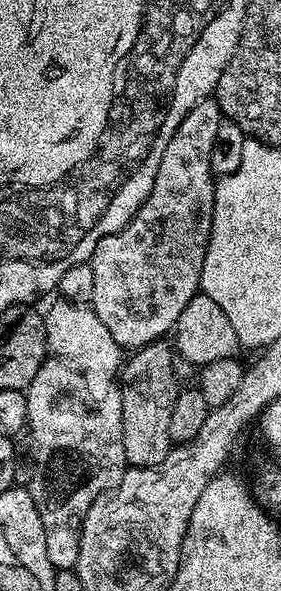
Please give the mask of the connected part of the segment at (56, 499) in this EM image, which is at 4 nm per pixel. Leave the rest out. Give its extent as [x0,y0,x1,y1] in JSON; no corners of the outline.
[24,358,127,570]

